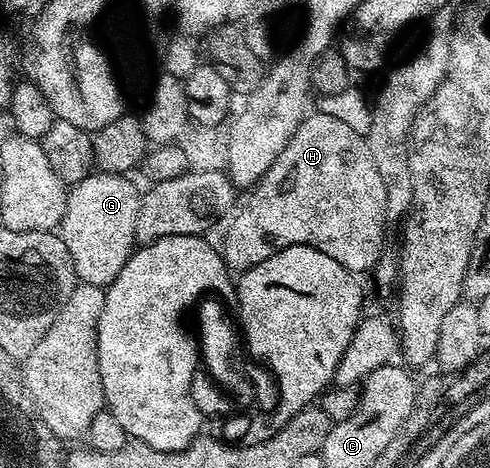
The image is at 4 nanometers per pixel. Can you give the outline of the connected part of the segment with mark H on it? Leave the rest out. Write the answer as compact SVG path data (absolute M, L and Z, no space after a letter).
M320 112L306 116L299 128L295 128L295 136L287 140L287 148L279 152L275 164L271 164L269 171L248 194L245 207L234 216L225 234L223 257L230 271L247 271L267 260L267 256L275 256L275 252L285 246L319 248L319 252L327 252L331 260L339 260L343 268L354 272L372 271L382 261L385 218L389 214L387 188L383 184L383 176L379 176L379 168L375 168L368 141L343 124L342 120Z

